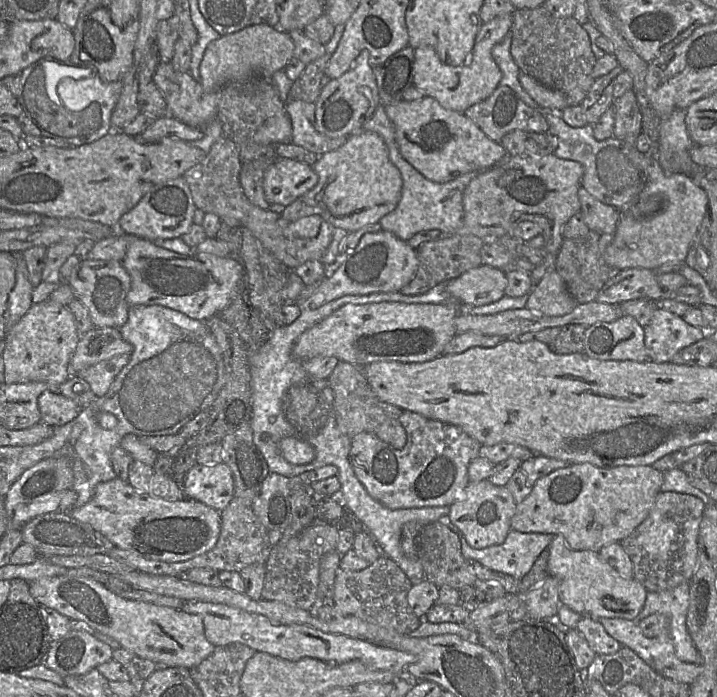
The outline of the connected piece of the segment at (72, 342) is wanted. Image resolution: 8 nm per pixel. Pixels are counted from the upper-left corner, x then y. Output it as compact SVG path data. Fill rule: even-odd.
M49 299L33 304L30 310L8 331L6 346L2 353L4 383L47 382L51 385L60 385L66 382L71 377L70 359L82 335L77 328L73 313L67 306Z

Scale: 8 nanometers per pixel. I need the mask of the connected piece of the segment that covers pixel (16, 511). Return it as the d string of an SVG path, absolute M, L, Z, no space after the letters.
M44 459L27 469L11 486L4 497L9 528L21 528L32 519L59 510L63 493L72 490L74 474L66 459Z

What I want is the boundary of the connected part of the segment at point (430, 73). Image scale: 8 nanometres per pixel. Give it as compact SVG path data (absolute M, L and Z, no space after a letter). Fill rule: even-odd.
M502 14L483 23L476 35L469 60L460 66L444 64L431 46L416 48L414 50L413 86L424 96L437 100L442 107L460 113L464 113L472 105L485 100L500 85L502 78L502 72L492 57L492 48L510 32L512 23L513 14Z

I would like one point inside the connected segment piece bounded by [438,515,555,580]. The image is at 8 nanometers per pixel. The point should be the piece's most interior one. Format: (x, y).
(516, 555)

